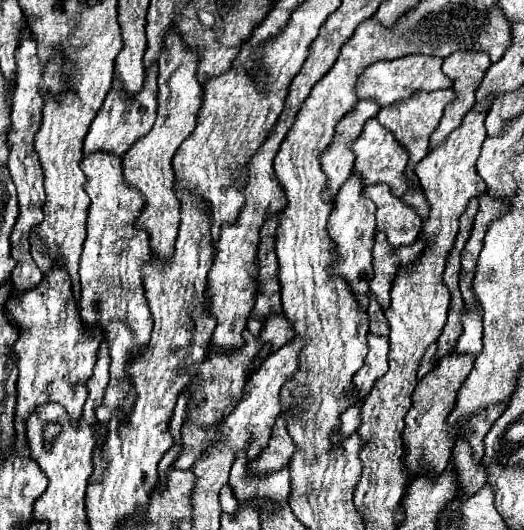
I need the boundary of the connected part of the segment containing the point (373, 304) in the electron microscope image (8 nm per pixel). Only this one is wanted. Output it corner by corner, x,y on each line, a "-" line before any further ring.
370,296
368,316
370,316
370,334
376,334
376,336
388,336
390,334
390,326
386,324
384,310
380,308
380,304
376,302
374,296

